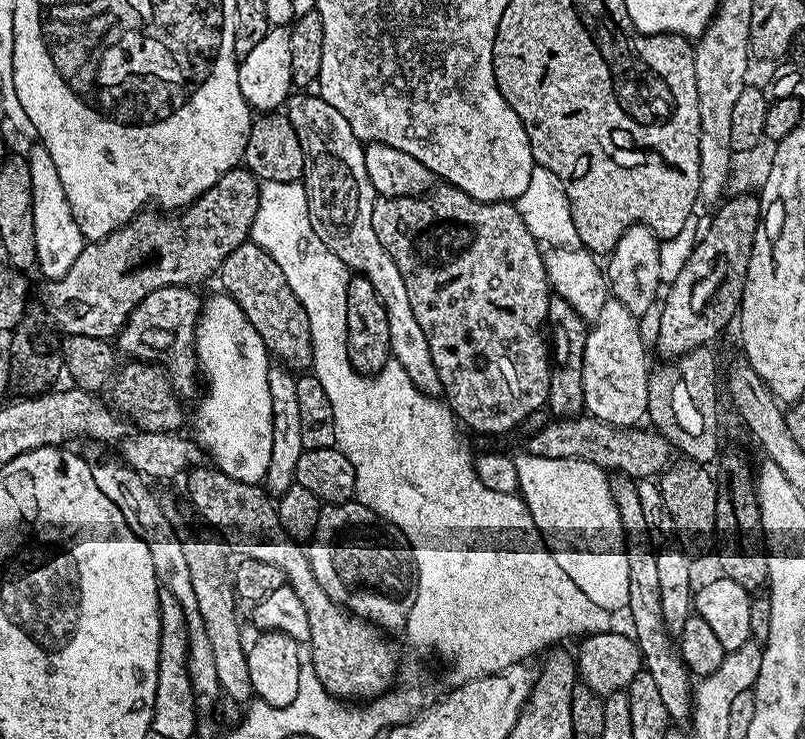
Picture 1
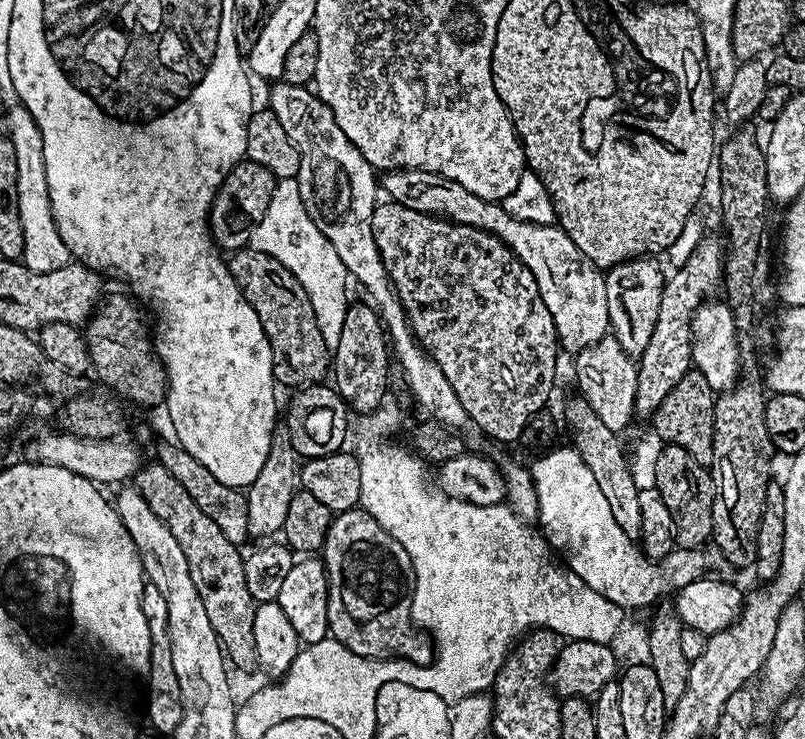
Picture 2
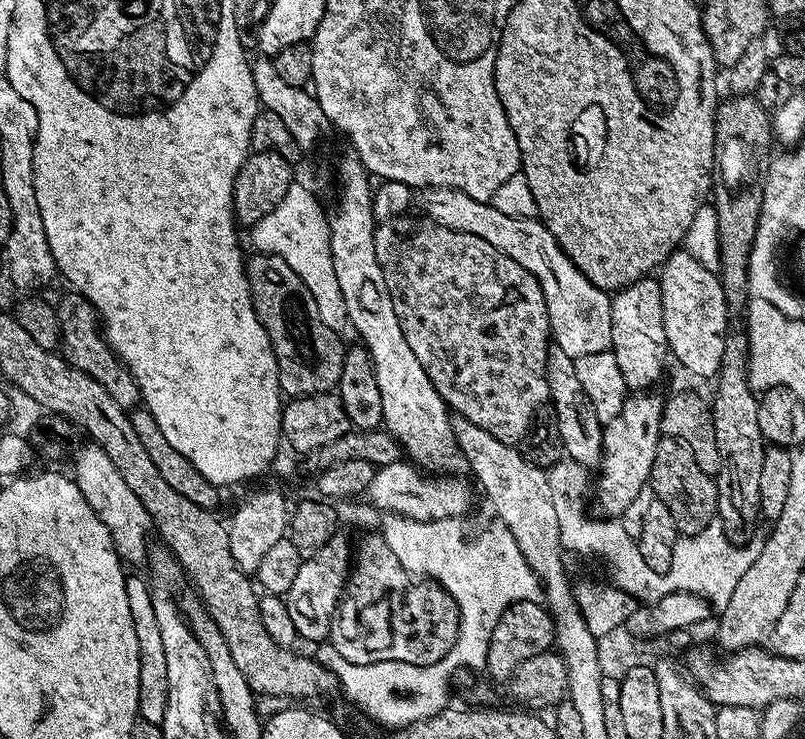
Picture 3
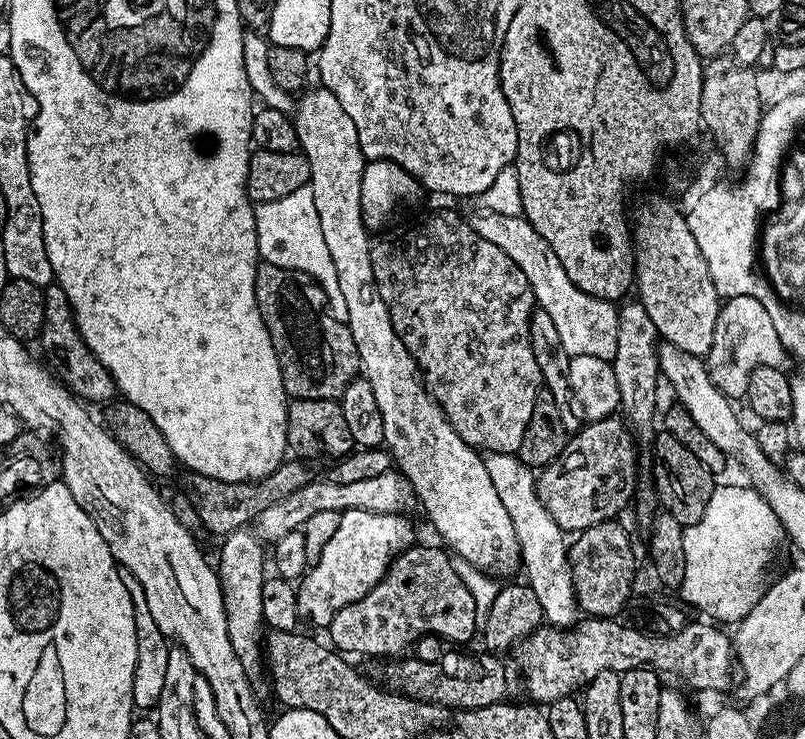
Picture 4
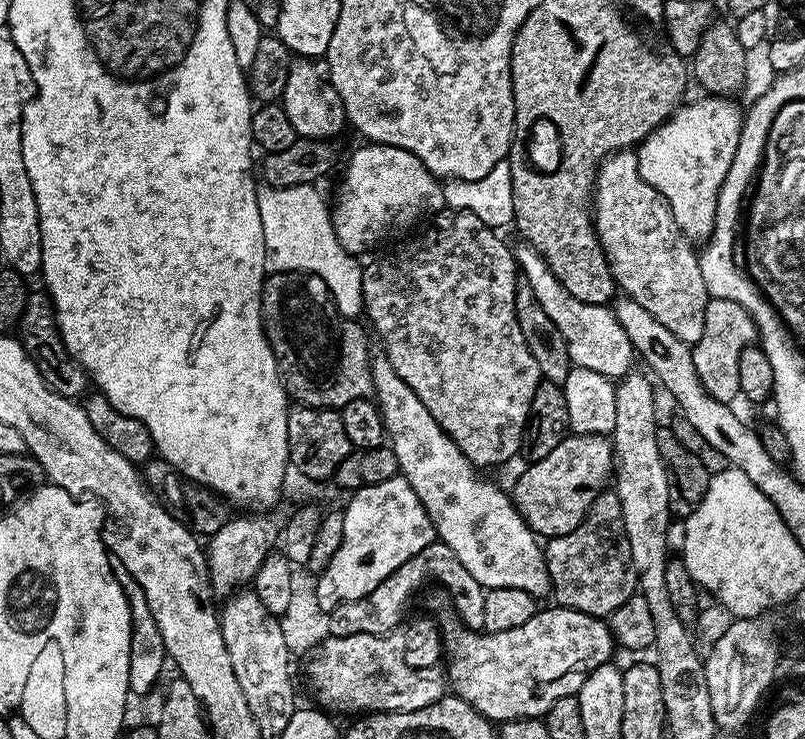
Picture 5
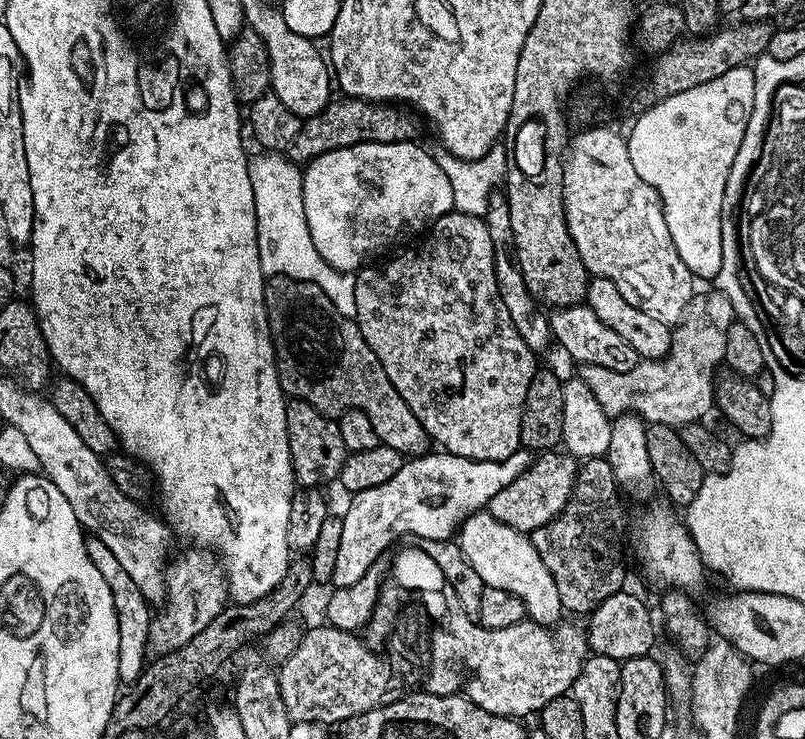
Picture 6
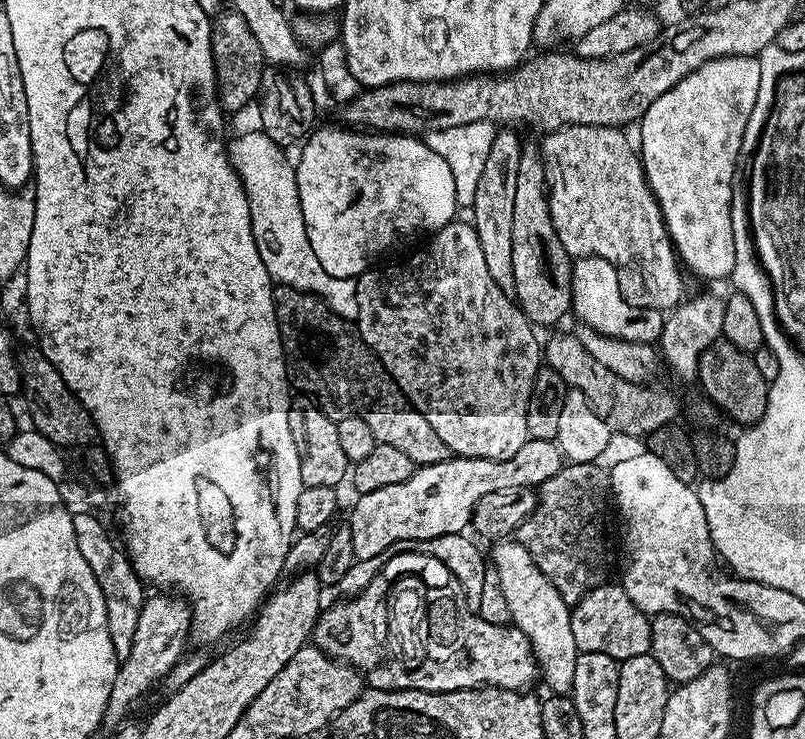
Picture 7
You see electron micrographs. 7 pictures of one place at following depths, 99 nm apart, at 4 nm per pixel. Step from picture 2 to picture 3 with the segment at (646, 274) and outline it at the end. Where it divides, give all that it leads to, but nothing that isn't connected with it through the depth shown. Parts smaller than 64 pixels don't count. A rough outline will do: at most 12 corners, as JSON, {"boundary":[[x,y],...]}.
{"boundary":[[656,278],[612,296],[612,346],[630,390],[669,355]]}

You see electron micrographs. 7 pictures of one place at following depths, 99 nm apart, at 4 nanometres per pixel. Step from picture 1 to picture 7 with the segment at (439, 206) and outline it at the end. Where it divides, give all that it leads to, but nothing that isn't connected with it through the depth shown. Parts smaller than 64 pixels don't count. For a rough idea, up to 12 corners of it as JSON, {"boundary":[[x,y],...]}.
{"boundary":[[457,218],[356,280],[449,453],[514,458],[537,329]]}

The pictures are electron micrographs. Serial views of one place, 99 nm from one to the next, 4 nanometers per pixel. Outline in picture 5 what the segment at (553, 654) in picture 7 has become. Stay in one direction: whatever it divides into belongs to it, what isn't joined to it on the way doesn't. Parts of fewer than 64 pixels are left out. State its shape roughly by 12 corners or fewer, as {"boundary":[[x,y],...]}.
{"boundary":[[380,354],[387,443],[439,543],[475,580],[547,597],[511,495]]}

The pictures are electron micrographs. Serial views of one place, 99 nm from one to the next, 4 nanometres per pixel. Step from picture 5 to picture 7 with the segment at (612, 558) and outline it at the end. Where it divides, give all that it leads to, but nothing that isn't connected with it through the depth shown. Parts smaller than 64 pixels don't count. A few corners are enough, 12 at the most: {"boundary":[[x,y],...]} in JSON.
{"boundary":[[565,463],[516,543],[570,606],[609,579],[610,476]]}

